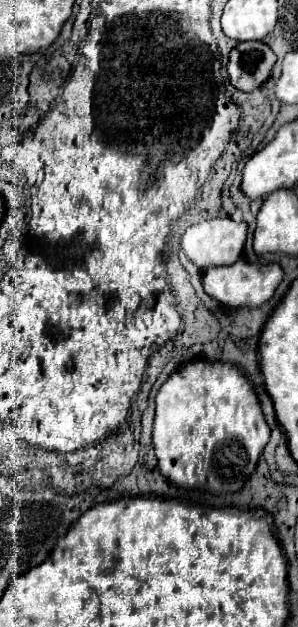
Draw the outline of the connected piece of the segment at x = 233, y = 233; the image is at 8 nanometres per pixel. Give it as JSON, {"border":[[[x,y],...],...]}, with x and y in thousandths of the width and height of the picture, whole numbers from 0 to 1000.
{"border":[[[725,346],[725,349],[678,352],[664,359],[631,362],[611,378],[611,400],[671,429],[691,429],[711,423],[779,423],[792,413],[805,413],[819,384],[826,384],[826,356],[819,352],[799,356],[799,352],[779,352],[772,346]]]}

